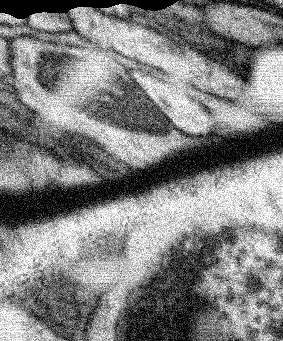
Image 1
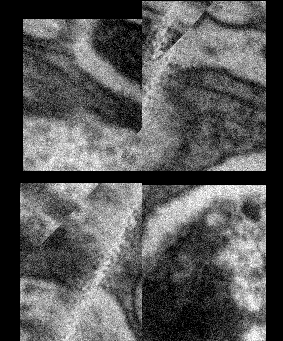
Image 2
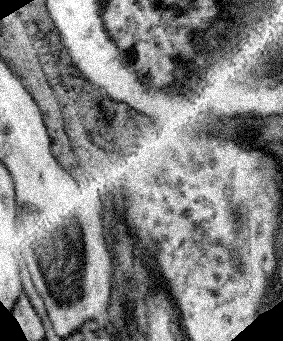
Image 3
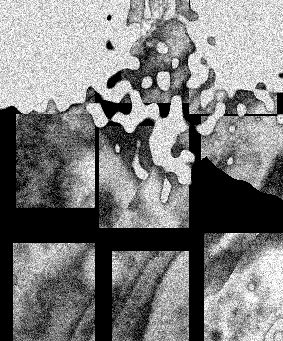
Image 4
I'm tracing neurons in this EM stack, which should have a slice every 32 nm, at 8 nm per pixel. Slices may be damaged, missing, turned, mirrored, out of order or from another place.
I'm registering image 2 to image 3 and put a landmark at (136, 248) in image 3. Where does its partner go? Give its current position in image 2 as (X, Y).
(103, 118)

